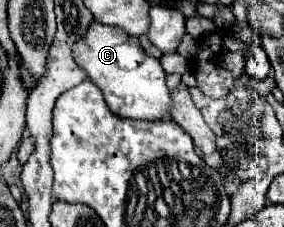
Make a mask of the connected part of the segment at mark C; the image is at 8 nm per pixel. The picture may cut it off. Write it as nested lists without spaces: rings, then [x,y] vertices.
[[[91,22],[89,32],[73,44],[75,62],[87,72],[87,76],[101,88],[113,114],[123,118],[171,118],[171,92],[165,86],[165,72],[157,58],[145,54],[139,40],[127,36],[121,28]]]

